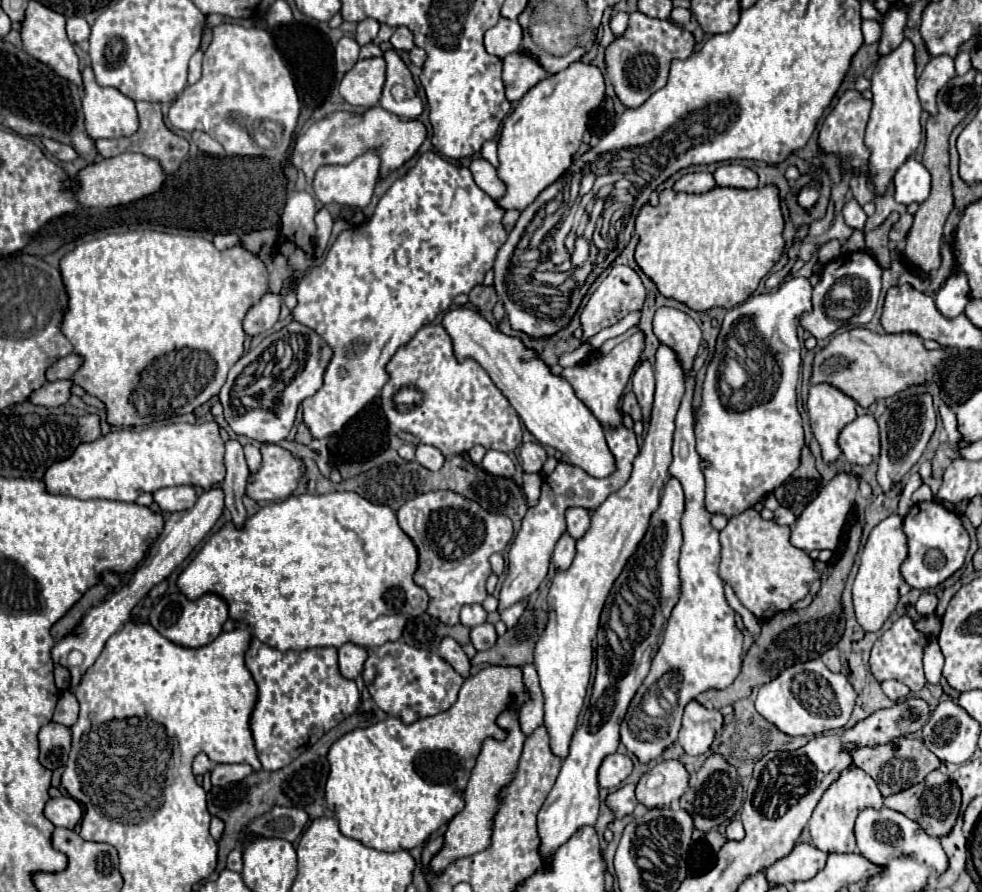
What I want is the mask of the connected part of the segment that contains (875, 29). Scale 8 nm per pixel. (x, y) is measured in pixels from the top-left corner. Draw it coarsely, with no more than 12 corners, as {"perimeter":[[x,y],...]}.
{"perimeter":[[864,21],[864,43],[878,43],[880,27],[876,21]]}

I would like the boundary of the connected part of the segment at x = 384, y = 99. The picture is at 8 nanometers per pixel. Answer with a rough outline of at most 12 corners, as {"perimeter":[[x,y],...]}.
{"perimeter":[[384,51],[386,83],[380,107],[402,119],[424,105],[410,69]]}

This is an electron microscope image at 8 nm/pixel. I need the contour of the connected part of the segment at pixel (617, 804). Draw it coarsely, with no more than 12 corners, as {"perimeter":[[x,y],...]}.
{"perimeter":[[636,783],[608,793],[606,805],[614,817],[634,813]]}

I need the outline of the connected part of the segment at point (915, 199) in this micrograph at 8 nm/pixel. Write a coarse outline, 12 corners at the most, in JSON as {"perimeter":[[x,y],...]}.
{"perimeter":[[914,157],[894,173],[894,199],[924,203],[930,173]]}

